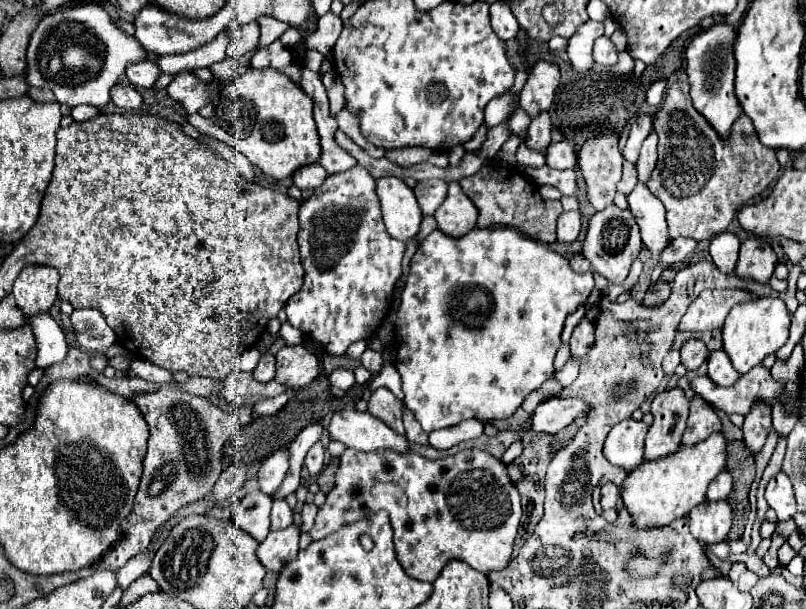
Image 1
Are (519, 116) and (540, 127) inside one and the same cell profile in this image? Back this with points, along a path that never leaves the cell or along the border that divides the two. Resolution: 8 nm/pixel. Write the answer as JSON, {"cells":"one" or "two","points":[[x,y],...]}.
{"cells":"two","points":[[524,137],[528,134],[528,129],[532,119]]}

